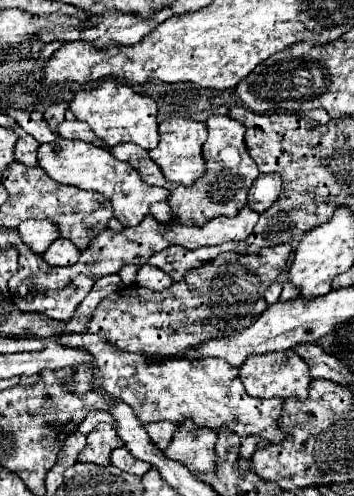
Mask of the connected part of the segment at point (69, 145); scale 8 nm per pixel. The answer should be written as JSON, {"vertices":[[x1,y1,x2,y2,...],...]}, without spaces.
{"vertices":[[58,137,52,143,44,143,38,147,38,165,58,183,74,185,78,189,92,189,92,191,98,191,98,193,110,197,112,207,114,207,114,217,124,227,138,225,150,213,150,205,154,201,166,201,168,199,166,189,146,185,140,179,138,171,132,169,130,163,118,161,104,147,96,147,96,145,86,143,86,141]]}

